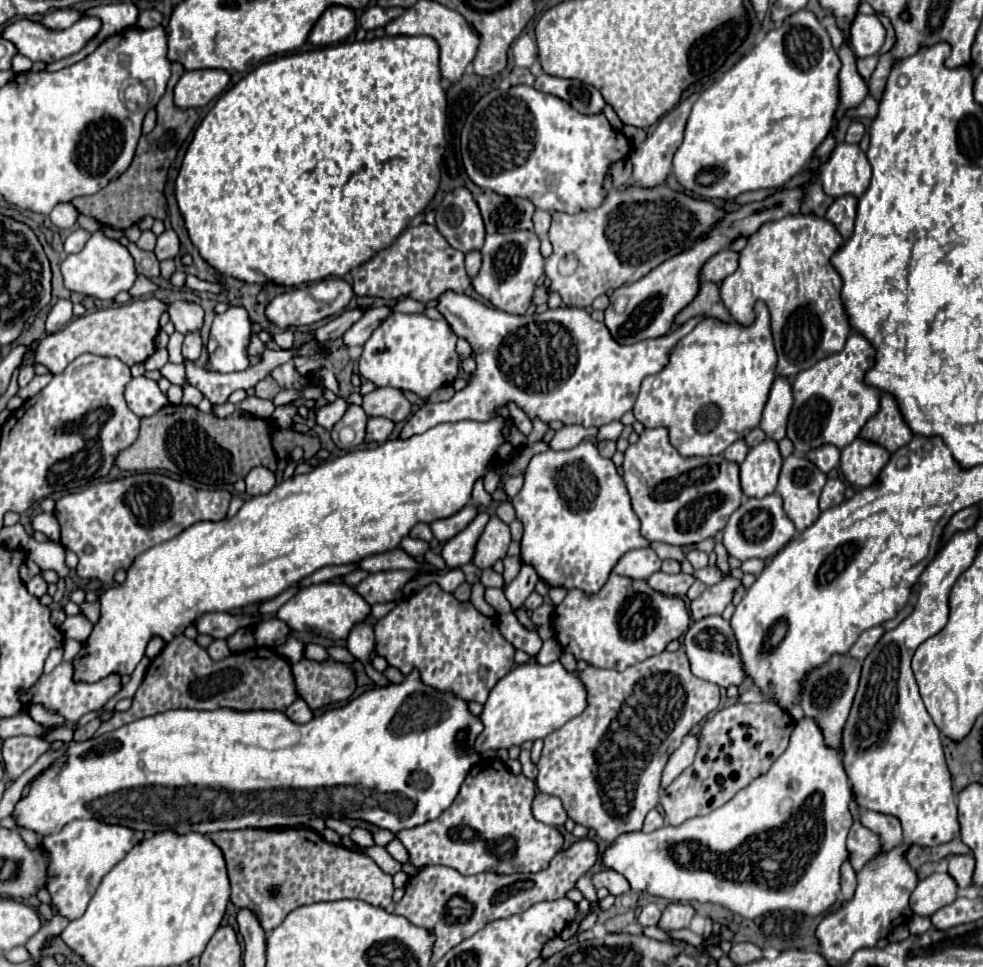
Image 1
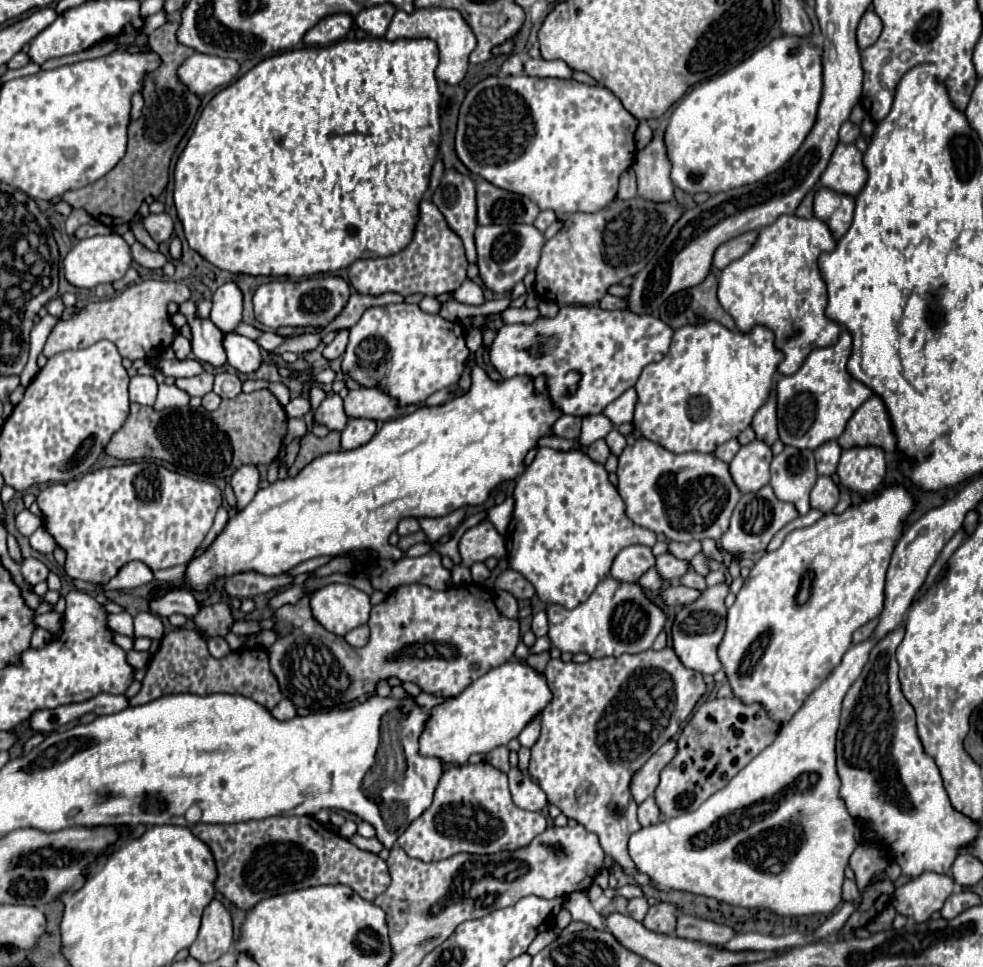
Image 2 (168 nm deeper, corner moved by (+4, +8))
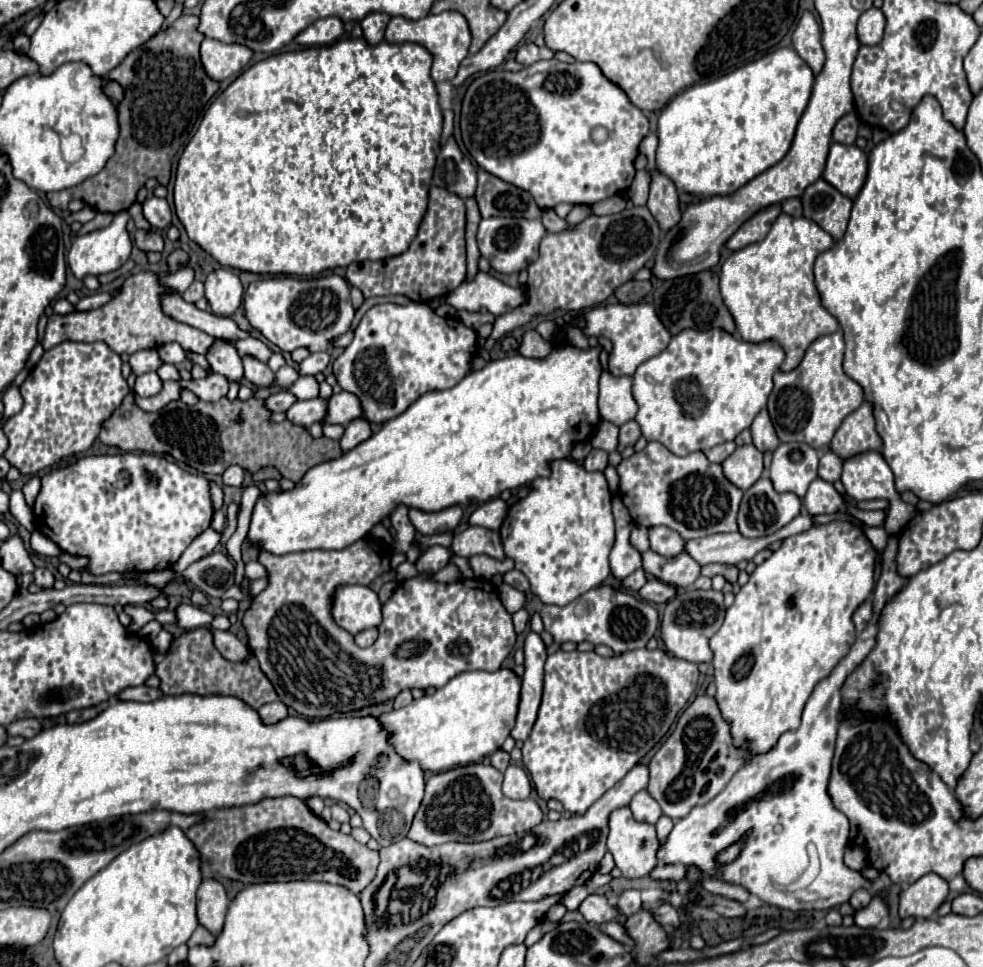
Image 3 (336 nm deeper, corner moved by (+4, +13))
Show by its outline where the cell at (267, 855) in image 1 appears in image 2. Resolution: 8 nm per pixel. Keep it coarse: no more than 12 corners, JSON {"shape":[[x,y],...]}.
{"shape":[[313,816],[191,832],[215,858],[215,890],[243,910],[345,884],[373,900],[377,854]]}

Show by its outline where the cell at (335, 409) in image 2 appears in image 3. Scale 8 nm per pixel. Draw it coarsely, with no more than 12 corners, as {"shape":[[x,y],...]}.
{"shape":[[323,397],[297,401],[287,419],[309,427],[321,423],[329,401]]}

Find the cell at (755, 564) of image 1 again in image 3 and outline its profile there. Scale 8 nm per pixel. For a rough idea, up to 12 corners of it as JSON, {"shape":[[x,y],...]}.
{"shape":[[859,520],[873,548],[883,552],[888,535],[883,527],[871,527]]}

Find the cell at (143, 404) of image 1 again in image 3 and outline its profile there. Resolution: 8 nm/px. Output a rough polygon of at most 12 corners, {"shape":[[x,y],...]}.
{"shape":[[157,373],[137,377],[133,391],[139,397],[151,397],[161,391]]}

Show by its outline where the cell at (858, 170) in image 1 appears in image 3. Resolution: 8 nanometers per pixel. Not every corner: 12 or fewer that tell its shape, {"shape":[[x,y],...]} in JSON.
{"shape":[[833,143],[823,179],[855,199],[867,177],[857,145]]}

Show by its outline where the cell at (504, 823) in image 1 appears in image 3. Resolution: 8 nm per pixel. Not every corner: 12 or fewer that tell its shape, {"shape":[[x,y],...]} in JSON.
{"shape":[[485,763],[427,779],[407,837],[481,843],[543,821]]}

